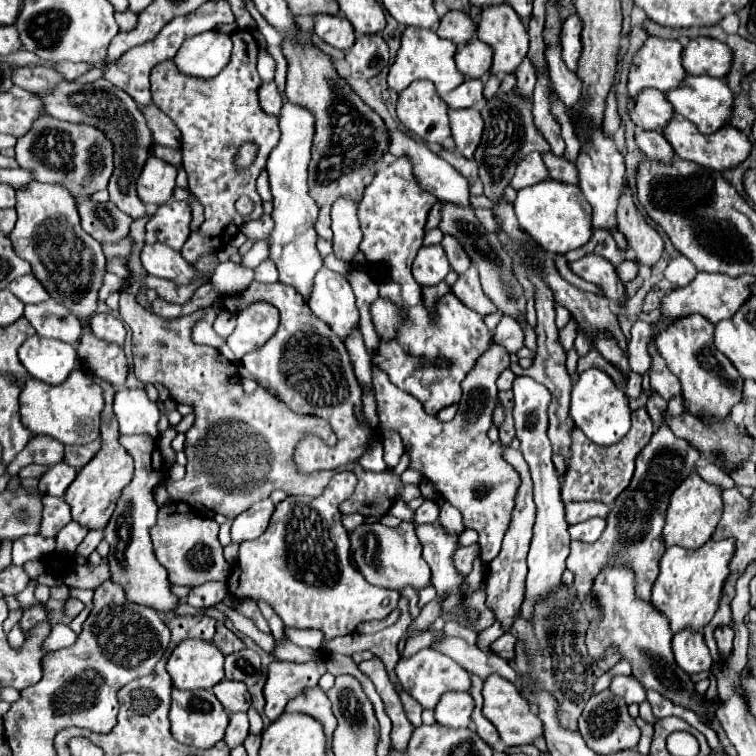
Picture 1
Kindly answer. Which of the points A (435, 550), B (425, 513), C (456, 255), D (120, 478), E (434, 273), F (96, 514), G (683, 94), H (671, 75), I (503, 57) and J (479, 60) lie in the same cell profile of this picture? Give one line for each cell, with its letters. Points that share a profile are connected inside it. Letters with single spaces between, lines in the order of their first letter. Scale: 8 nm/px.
A
B
C
D F
E
G
H
I
J

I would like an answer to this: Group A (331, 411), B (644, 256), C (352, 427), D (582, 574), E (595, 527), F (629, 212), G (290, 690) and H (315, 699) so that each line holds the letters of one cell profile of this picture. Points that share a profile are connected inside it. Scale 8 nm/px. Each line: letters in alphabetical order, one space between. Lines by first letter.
A C
B F
D
E
G
H

